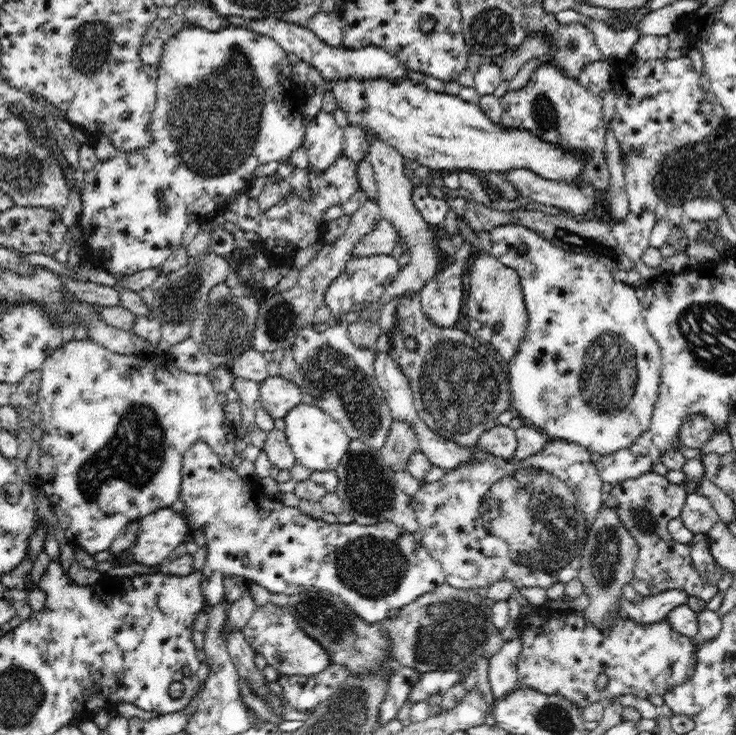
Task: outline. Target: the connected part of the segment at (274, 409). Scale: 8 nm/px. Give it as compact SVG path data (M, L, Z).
M279 375L271 376L259 382L259 406L272 419L283 416L296 404L302 402L300 387L292 379L284 379Z

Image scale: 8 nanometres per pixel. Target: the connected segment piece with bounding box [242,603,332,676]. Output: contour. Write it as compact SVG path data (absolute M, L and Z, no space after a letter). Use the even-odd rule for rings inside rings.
M271 603L258 608L242 633L251 648L254 648L256 653L262 654L267 664L274 666L279 674L316 676L318 672L332 666L328 664L327 653L298 626L288 607L280 608Z

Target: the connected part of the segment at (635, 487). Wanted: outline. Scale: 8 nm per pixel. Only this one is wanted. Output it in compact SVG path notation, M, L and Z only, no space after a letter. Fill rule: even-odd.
M650 471L636 478L624 479L619 483L611 484L610 491L604 492L603 506L611 508L616 513L619 523L628 530L630 537L634 538L636 545L638 545L636 576L632 580L631 586L644 597L656 596L668 590L682 591L687 596L695 596L697 599L705 602L719 597L716 586L704 583L698 571L694 569L692 558L690 558L690 547L686 544L674 542L668 529L666 529L668 522L680 514L684 499L690 491L691 488L688 485L669 483L665 476Z

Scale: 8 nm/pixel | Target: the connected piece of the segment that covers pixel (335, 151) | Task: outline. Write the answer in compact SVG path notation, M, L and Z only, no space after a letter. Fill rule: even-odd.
M322 109L315 115L305 126L303 147L309 158L309 166L321 171L343 152L344 130L338 126L333 113Z

